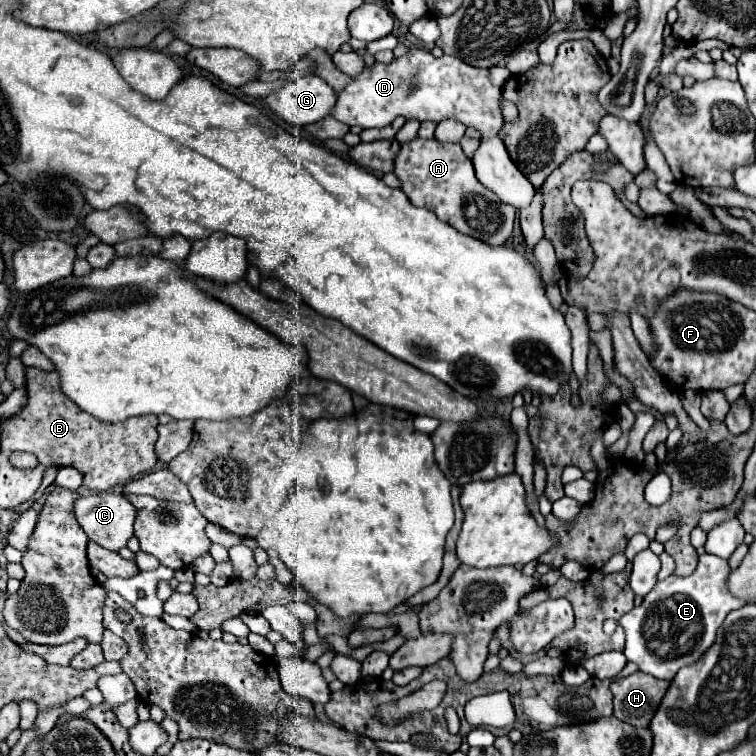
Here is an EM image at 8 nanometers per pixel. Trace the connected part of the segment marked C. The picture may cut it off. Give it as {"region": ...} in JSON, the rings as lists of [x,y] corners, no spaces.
{"region":[[[115,491],[79,497],[75,503],[75,517],[77,517],[79,525],[83,527],[83,531],[87,533],[89,541],[93,541],[105,549],[111,549],[111,551],[119,551],[133,537],[136,515],[136,509],[129,500],[122,494],[116,494]]]}

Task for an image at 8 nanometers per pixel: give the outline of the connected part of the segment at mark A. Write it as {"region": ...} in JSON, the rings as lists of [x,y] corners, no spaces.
{"region":[[[421,137],[413,139],[413,143],[403,143],[395,159],[395,175],[401,179],[401,191],[415,207],[433,211],[459,233],[471,235],[493,247],[503,245],[511,237],[515,209],[503,205],[493,191],[477,181],[473,163],[465,157],[461,145],[443,145],[435,139],[427,141]]]}

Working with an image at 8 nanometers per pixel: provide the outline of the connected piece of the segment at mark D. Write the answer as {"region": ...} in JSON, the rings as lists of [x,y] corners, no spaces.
{"region":[[[409,49],[407,55],[393,59],[387,65],[375,63],[371,69],[365,67],[363,73],[357,75],[337,95],[337,103],[331,115],[349,127],[359,125],[363,129],[385,127],[399,115],[405,119],[433,123],[455,119],[465,127],[477,129],[481,133],[481,139],[489,139],[495,137],[505,125],[501,101],[503,89],[491,83],[489,69],[467,65],[451,55],[435,59],[425,49]]]}

